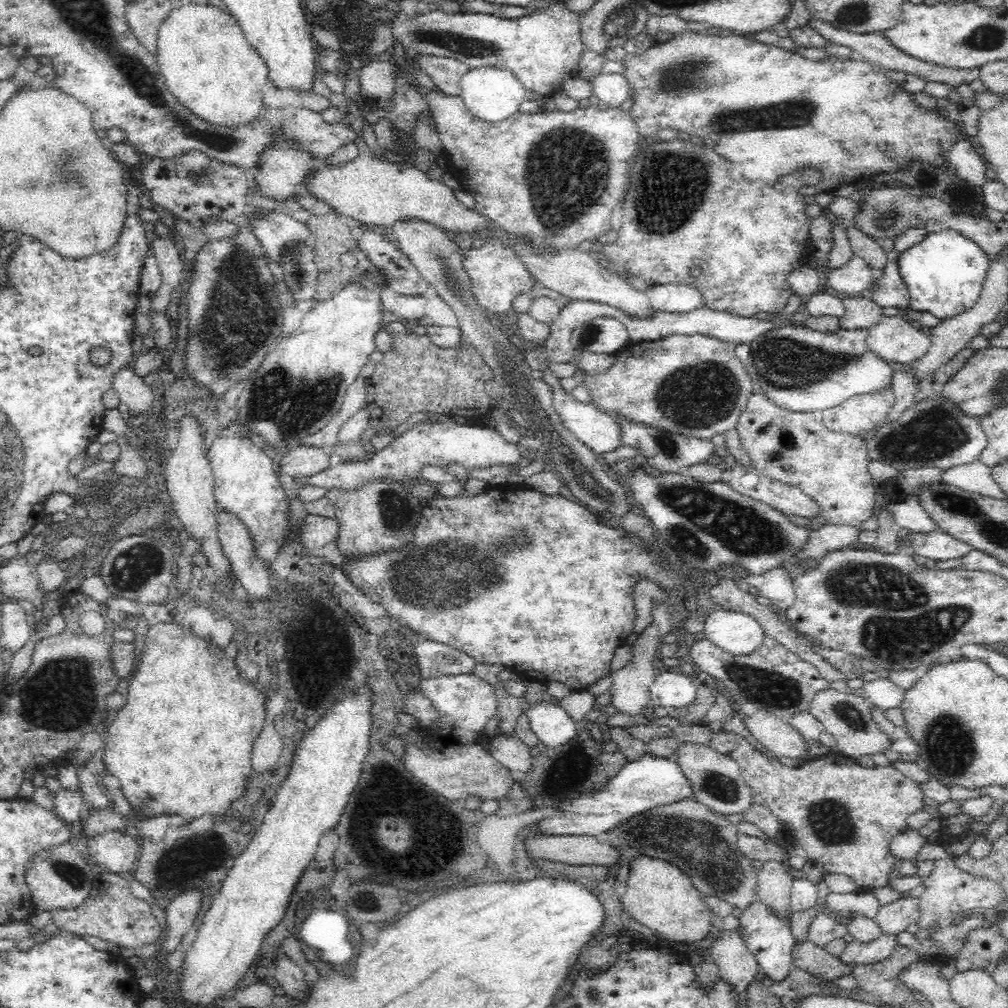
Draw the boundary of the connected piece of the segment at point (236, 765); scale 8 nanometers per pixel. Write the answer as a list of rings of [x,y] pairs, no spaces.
[[[156,624],[148,630],[146,634],[146,644],[142,658],[138,660],[138,668],[132,674],[132,679],[128,687],[128,701],[123,708],[118,712],[115,720],[104,726],[104,748],[103,763],[104,768],[108,770],[108,775],[115,776],[120,782],[120,789],[128,802],[132,813],[129,818],[134,822],[140,821],[141,818],[149,817],[150,815],[166,813],[178,813],[180,817],[184,817],[186,821],[193,818],[204,817],[205,814],[210,814],[218,818],[222,814],[226,814],[233,805],[240,802],[240,798],[246,788],[246,780],[251,774],[250,760],[254,743],[259,737],[260,730],[263,729],[266,721],[266,696],[261,691],[256,690],[250,682],[242,682],[236,674],[236,664],[226,660],[226,654],[216,648],[216,646],[206,646],[206,642],[202,638],[196,638],[192,634],[186,634],[177,624]]]

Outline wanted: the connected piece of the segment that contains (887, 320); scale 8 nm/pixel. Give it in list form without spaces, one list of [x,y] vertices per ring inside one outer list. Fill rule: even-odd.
[[[884,316],[868,329],[867,348],[886,363],[895,364],[898,368],[909,366],[912,362],[926,356],[930,346],[929,337],[918,331],[902,316]]]

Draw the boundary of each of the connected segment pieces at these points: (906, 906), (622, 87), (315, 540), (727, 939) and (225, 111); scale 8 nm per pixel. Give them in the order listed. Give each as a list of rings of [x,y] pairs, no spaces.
[[[907,897],[879,907],[875,921],[882,933],[896,935],[916,923],[918,916],[918,899]]]
[[[621,71],[602,74],[594,82],[594,95],[602,107],[620,107],[630,94],[630,86]]]
[[[307,515],[300,526],[300,540],[305,548],[324,548],[328,542],[337,544],[339,522],[336,518]]]
[[[734,929],[722,930],[719,939],[712,942],[710,948],[719,976],[730,985],[735,996],[744,994],[744,989],[754,981],[760,968],[740,933]]]
[[[185,3],[172,9],[158,31],[157,63],[169,92],[192,114],[220,127],[248,126],[263,109],[263,87],[269,76],[266,61],[247,41],[239,22],[218,6]]]

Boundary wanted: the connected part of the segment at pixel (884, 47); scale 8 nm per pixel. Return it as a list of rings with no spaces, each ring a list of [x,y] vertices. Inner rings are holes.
[[[810,18],[806,23],[810,25],[814,30],[818,31],[822,37],[828,42],[834,44],[840,44],[842,46],[848,46],[854,52],[856,57],[862,58],[872,64],[878,64],[881,69],[888,69],[897,72],[906,72],[910,75],[915,75],[926,79],[929,82],[939,82],[944,84],[950,84],[953,87],[957,87],[961,84],[970,85],[974,80],[979,78],[979,68],[974,70],[951,70],[950,68],[938,67],[934,64],[912,58],[912,56],[906,55],[906,53],[898,50],[894,45],[885,37],[884,33],[870,33],[870,34],[858,34],[856,32],[848,32],[844,29],[836,28],[826,21],[819,20],[819,18]]]

